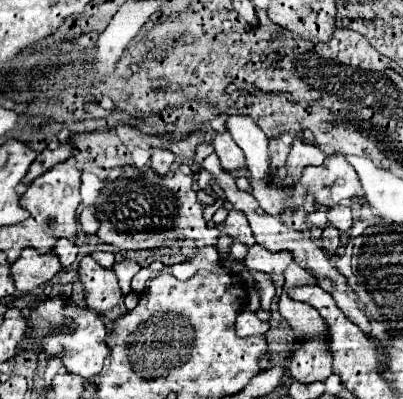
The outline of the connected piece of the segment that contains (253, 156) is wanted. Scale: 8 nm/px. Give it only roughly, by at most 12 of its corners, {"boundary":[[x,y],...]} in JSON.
{"boundary":[[244,115],[226,129],[246,155],[254,179],[268,175],[268,137]]}

